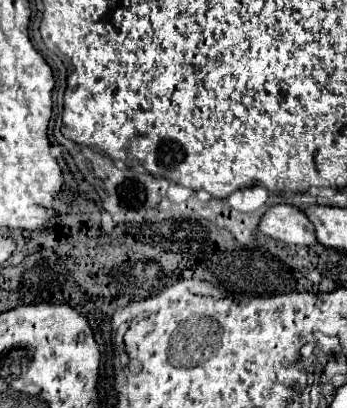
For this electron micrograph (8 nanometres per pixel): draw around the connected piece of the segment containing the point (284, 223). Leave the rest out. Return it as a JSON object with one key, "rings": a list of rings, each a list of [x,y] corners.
{"rings":[[[286,203],[272,205],[262,215],[262,219],[258,223],[258,231],[272,237],[272,239],[290,243],[290,245],[316,243],[312,223],[306,219],[306,215],[300,209],[286,205]]]}

